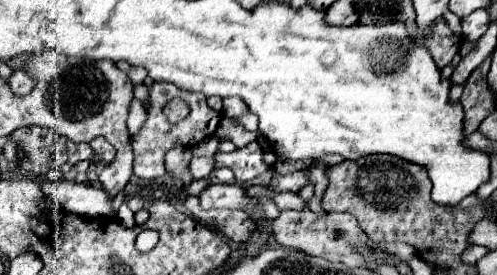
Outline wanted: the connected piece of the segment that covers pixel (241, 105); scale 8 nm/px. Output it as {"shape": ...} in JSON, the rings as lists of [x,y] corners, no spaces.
{"shape":[[[224,97],[224,115],[226,117],[240,117],[244,113],[248,113],[248,107],[246,103],[240,99],[240,97]]]}

